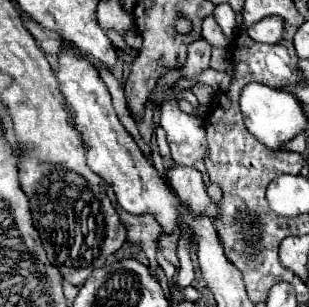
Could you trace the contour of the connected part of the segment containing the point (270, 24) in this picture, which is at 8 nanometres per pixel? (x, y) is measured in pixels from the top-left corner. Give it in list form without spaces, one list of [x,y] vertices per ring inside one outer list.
[[[268,16],[254,26],[250,26],[246,30],[246,34],[254,40],[254,42],[264,42],[264,44],[272,44],[278,42],[284,30],[284,22],[279,16]]]

